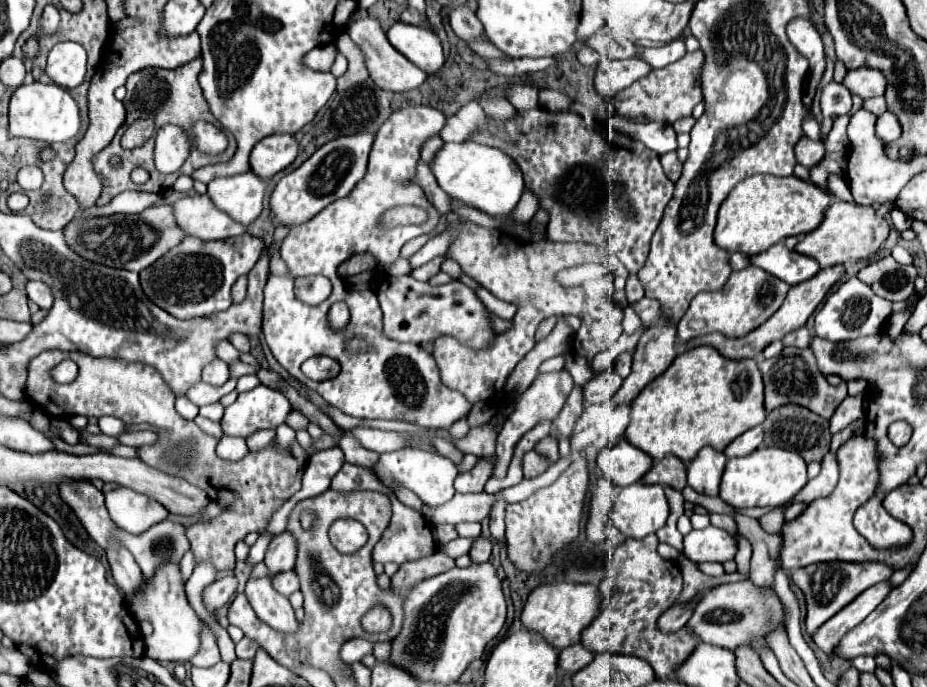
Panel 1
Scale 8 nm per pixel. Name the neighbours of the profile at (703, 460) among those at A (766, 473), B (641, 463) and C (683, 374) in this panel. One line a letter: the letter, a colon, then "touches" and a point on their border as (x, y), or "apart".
A: touches (721, 477)
B: apart
C: touches (702, 448)

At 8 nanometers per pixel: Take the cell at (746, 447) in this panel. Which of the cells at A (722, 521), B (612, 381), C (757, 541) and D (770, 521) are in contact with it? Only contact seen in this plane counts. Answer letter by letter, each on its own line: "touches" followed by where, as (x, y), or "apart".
A: apart
B: apart
C: apart
D: apart

